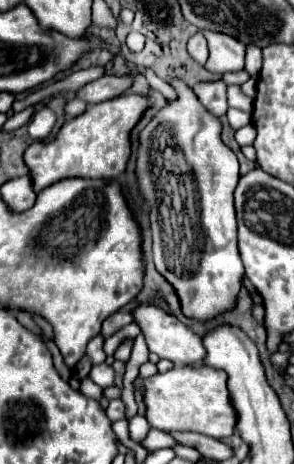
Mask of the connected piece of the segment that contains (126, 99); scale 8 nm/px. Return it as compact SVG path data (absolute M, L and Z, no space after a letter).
M130 93L120 95L110 101L102 101L96 105L88 105L88 109L66 121L58 131L54 141L48 143L32 143L26 149L26 165L30 167L34 191L40 193L44 187L66 179L66 177L90 177L90 179L116 179L126 171L132 145L130 131L142 119L146 109L150 109L148 95Z

